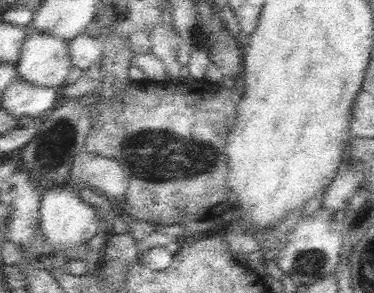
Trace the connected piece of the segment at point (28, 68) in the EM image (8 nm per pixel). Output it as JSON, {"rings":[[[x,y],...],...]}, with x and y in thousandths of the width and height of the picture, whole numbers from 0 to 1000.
{"rings":[[[91,106],[59,154],[43,259],[83,290],[160,304],[193,239],[182,140]]]}

